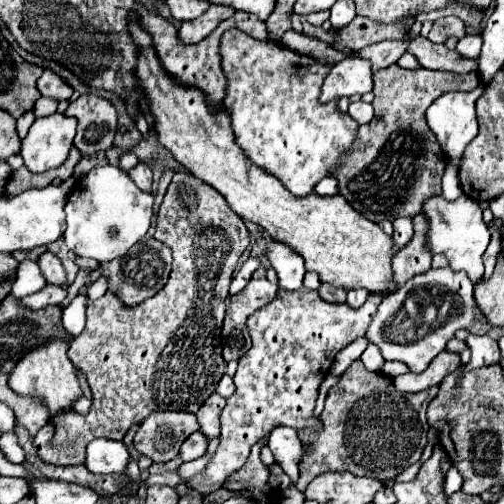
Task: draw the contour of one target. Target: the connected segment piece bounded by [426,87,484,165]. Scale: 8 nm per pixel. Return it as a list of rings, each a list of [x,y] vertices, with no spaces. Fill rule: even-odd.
[[[478,87],[468,93],[446,93],[428,107],[428,127],[436,133],[444,153],[456,165],[460,163],[464,147],[478,135],[474,103],[482,91],[484,89]]]

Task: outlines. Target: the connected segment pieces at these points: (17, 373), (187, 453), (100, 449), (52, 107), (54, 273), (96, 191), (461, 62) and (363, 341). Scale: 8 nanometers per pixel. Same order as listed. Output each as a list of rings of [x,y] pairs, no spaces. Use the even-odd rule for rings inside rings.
[[[58,337],[54,341],[46,341],[46,345],[40,345],[38,349],[32,349],[30,353],[26,353],[18,361],[18,365],[14,365],[14,369],[10,371],[10,377],[8,377],[10,389],[18,395],[32,395],[32,397],[46,401],[46,407],[50,409],[52,415],[72,409],[74,399],[80,397],[82,391],[80,391],[80,383],[76,379],[76,369],[66,355],[68,345],[70,343],[66,339]]]
[[[196,431],[182,443],[180,457],[182,457],[182,461],[194,461],[194,459],[206,455],[206,449],[208,449],[208,439],[200,431]]]
[[[94,439],[86,447],[86,461],[82,463],[90,473],[108,475],[108,473],[124,473],[128,465],[128,449],[122,441],[110,439]]]
[[[40,97],[34,105],[34,117],[48,117],[50,113],[54,113],[58,107],[58,101],[56,99],[50,99],[50,97]]]
[[[46,251],[44,255],[40,255],[38,265],[40,265],[40,269],[42,269],[42,273],[44,273],[48,283],[58,285],[58,287],[68,287],[66,271],[64,271],[64,267],[62,267],[62,263],[60,263],[60,259],[56,255]]]
[[[112,165],[94,167],[84,179],[80,179],[68,197],[66,211],[66,245],[78,257],[92,257],[98,263],[122,257],[134,243],[138,243],[152,219],[154,197],[140,191],[130,177]]]
[[[416,37],[408,43],[408,53],[412,53],[418,63],[426,69],[452,71],[452,73],[478,73],[478,59],[464,59],[450,51],[446,45],[430,43],[426,37]]]
[[[366,336],[360,337],[338,352],[334,359],[334,363],[330,368],[329,374],[332,376],[342,375],[356,359],[360,358],[367,347],[367,343],[368,340]]]

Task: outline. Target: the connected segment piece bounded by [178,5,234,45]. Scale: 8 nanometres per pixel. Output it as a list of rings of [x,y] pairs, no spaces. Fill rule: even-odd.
[[[210,5],[210,9],[206,13],[202,13],[200,17],[182,23],[182,27],[178,29],[178,37],[184,45],[194,45],[200,43],[202,39],[206,39],[224,19],[228,19],[234,13],[234,9],[230,7],[220,7],[220,5]]]

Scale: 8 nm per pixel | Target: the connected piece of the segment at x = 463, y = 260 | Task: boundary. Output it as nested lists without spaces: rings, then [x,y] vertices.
[[[442,195],[428,197],[422,205],[422,213],[428,221],[428,231],[426,231],[426,245],[432,255],[442,253],[448,257],[450,267],[454,271],[464,271],[472,281],[480,281],[484,273],[482,265],[482,253],[486,251],[490,243],[490,231],[486,223],[482,221],[482,211],[478,203],[466,195],[460,195],[454,201],[446,201]]]

